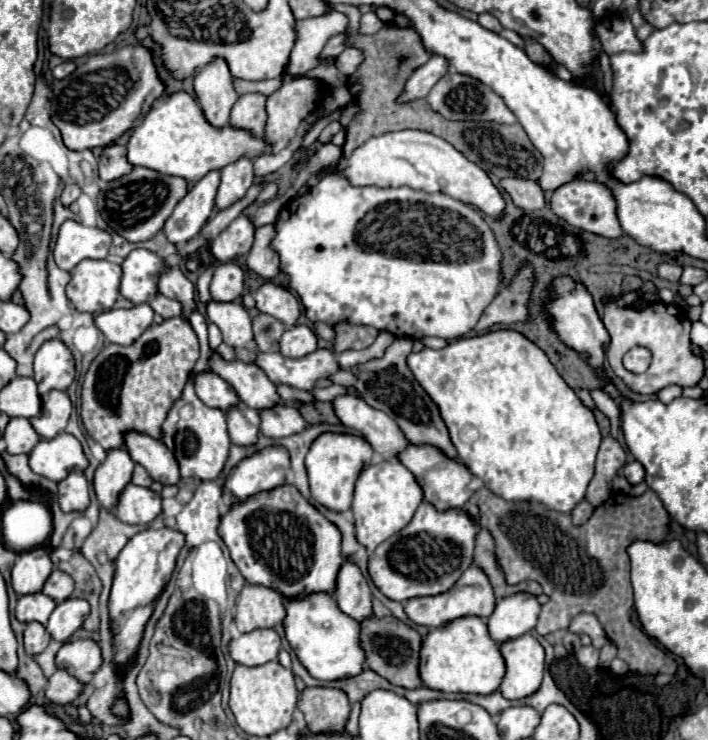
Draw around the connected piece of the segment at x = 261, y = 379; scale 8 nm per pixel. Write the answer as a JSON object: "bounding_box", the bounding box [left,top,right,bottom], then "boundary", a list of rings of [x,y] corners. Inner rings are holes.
{"bounding_box":[209,355,281,411],"boundary":[[[213,355],[209,367],[237,391],[239,399],[247,407],[263,411],[263,409],[273,409],[275,405],[281,403],[277,387],[255,363],[225,361],[219,355]]]}

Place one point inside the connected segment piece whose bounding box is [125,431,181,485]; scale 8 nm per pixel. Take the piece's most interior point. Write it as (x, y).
(152, 454)

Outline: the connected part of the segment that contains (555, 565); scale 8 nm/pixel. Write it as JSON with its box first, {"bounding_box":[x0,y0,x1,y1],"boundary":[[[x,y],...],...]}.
{"bounding_box":[475,487,675,675],"boundary":[[[485,487],[475,493],[475,499],[481,513],[479,523],[495,539],[495,555],[505,573],[505,581],[509,585],[527,579],[537,581],[549,597],[545,615],[541,615],[535,627],[539,635],[567,631],[575,615],[593,613],[599,617],[607,637],[617,645],[617,657],[631,665],[631,671],[641,675],[675,673],[675,657],[669,655],[669,661],[665,661],[667,653],[629,619],[633,589],[627,547],[633,541],[663,543],[669,535],[669,513],[651,489],[641,497],[617,495],[617,505],[609,499],[583,527],[575,527],[567,513],[551,511],[541,503],[507,503]]]}

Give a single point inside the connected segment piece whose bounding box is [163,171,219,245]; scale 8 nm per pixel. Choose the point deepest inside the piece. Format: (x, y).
(190, 215)

